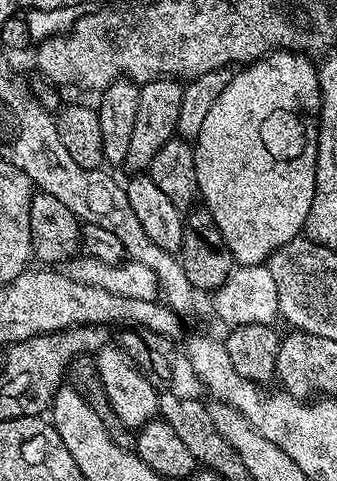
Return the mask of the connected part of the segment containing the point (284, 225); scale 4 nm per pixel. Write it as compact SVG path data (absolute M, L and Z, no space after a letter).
M278 51L274 57L265 57L249 63L243 69L233 74L230 85L218 93L218 101L210 105L210 113L206 113L206 121L202 124L202 133L194 141L196 152L196 172L198 173L199 198L204 199L203 206L220 231L223 246L227 247L237 264L254 266L263 264L279 247L286 245L290 240L297 238L304 231L304 222L310 213L310 205L314 201L316 192L316 142L320 136L318 130L317 111L320 105L320 76L317 64L312 64L309 56L299 51Z

